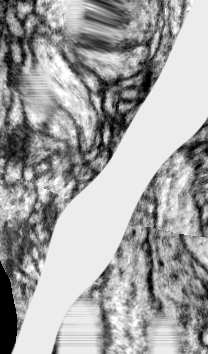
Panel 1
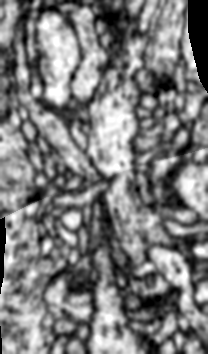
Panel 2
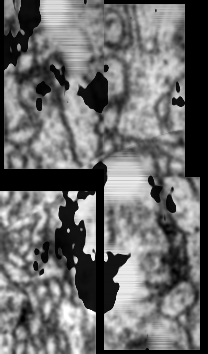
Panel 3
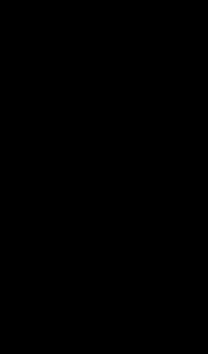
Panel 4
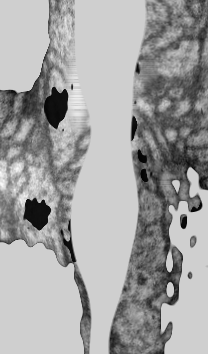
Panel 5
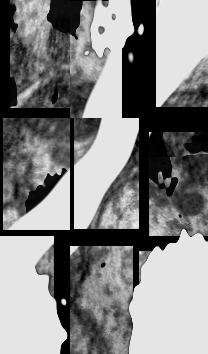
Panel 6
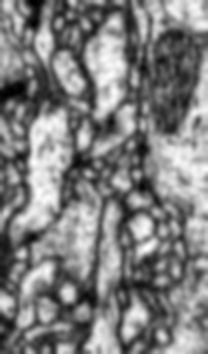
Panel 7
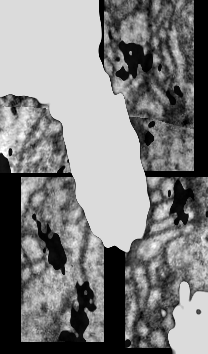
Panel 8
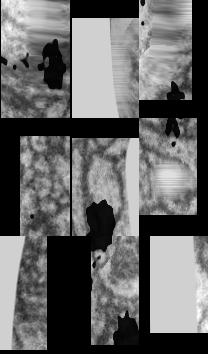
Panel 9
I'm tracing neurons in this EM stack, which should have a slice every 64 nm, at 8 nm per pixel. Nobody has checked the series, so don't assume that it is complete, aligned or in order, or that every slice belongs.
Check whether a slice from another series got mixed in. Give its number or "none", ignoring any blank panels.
6

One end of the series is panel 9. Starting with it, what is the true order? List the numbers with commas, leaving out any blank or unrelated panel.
9, 2, 7, 8, 1, 5, 3

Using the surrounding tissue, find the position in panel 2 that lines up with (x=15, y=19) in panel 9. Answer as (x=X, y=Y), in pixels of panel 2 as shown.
(x=158, y=269)

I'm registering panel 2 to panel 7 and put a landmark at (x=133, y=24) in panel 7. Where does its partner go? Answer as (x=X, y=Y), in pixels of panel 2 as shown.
(x=31, y=29)

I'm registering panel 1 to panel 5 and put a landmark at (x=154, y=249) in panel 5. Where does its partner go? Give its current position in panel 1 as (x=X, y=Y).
(x=183, y=266)

